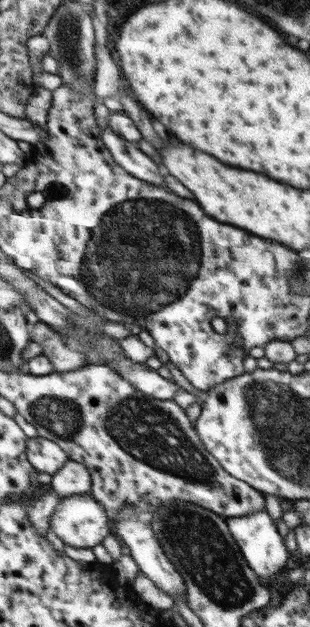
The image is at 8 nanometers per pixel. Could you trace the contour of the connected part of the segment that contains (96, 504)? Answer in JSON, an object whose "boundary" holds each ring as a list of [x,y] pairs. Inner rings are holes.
{"boundary":[[[92,493],[63,498],[51,527],[72,547],[93,549],[115,533],[107,508]]]}

